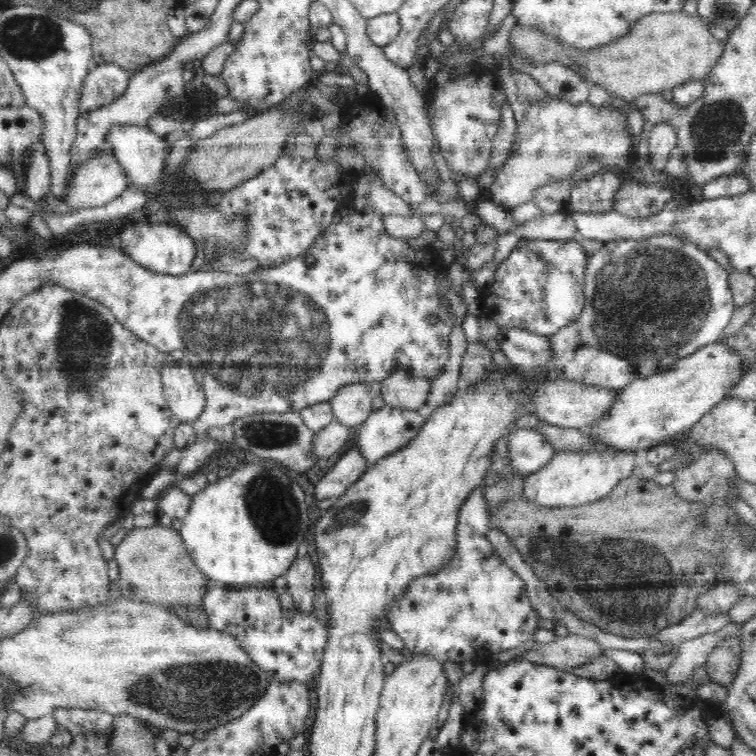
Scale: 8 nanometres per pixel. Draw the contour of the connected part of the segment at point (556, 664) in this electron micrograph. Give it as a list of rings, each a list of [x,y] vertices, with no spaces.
[[[568,634],[536,645],[526,654],[522,654],[522,658],[537,665],[570,671],[594,660],[597,656],[603,656],[604,650],[594,639]]]

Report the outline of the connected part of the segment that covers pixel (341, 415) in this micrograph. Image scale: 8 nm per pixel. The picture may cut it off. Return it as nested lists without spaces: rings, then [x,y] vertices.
[[[364,383],[342,385],[330,400],[335,418],[350,428],[358,428],[369,417],[372,402],[372,394]]]

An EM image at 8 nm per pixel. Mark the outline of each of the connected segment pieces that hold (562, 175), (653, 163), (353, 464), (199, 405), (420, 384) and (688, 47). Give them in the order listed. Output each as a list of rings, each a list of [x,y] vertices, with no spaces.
[[[504,56],[496,58],[494,72],[504,83],[507,100],[514,113],[516,129],[515,139],[507,160],[504,166],[494,173],[494,181],[490,188],[490,200],[497,205],[513,208],[523,202],[532,201],[534,190],[539,186],[568,178],[574,173],[581,174],[584,170],[593,167],[608,170],[619,167],[621,170],[627,170],[628,162],[635,157],[633,152],[636,150],[637,144],[637,139],[631,138],[625,129],[628,110],[614,109],[610,105],[594,107],[587,101],[582,104],[569,104],[560,98],[553,98],[532,76],[512,68],[510,61]]]
[[[668,121],[653,124],[648,130],[649,166],[652,170],[663,172],[666,162],[676,146],[676,131]]]
[[[352,448],[343,454],[334,467],[316,484],[316,501],[342,496],[344,491],[352,486],[368,468],[370,467],[362,457],[362,453]]]
[[[168,360],[161,370],[164,396],[170,407],[170,412],[182,423],[196,420],[206,406],[205,390],[198,385],[194,368],[194,361],[177,364]]]
[[[398,367],[381,381],[380,396],[389,407],[417,409],[426,403],[432,379],[414,376],[406,368]]]
[[[683,10],[644,16],[630,34],[595,49],[576,49],[560,39],[542,35],[540,30],[518,24],[512,28],[509,43],[514,53],[533,60],[536,65],[556,61],[567,67],[584,68],[586,81],[601,86],[627,105],[640,96],[672,90],[687,80],[706,79],[724,50],[724,45],[712,36],[707,24]]]

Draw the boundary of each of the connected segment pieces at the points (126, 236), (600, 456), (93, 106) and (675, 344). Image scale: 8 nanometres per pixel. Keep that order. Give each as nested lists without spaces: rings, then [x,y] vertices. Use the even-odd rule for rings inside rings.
[[[145,223],[135,227],[132,225],[124,228],[120,238],[122,239],[120,248],[122,253],[126,253],[138,265],[142,265],[152,272],[180,276],[191,270],[192,261],[196,258],[195,241],[186,231],[182,231],[176,225],[166,223]]]
[[[558,451],[549,464],[534,474],[523,476],[523,499],[540,507],[583,506],[606,498],[620,480],[637,474],[636,453],[614,454],[597,451]]]
[[[112,63],[92,65],[82,86],[78,110],[87,113],[110,106],[116,98],[124,94],[131,75],[130,71]]]
[[[664,234],[639,240],[606,242],[600,250],[588,257],[585,266],[584,308],[580,316],[547,336],[553,350],[551,366],[554,370],[546,380],[564,378],[619,392],[635,378],[644,378],[668,369],[679,358],[687,357],[697,348],[722,342],[725,337],[723,330],[736,309],[728,273],[721,270],[716,260],[705,250],[688,243],[688,239],[682,239],[676,234]]]

